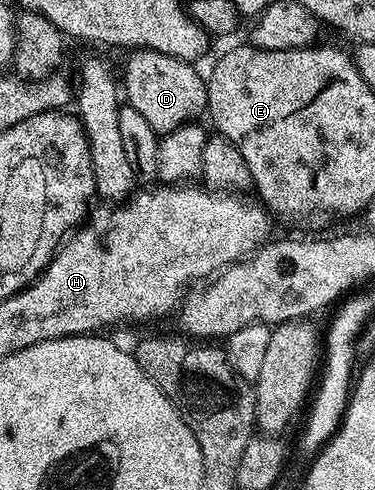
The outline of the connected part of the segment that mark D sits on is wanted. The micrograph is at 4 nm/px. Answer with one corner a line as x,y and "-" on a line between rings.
134,50
126,60
126,73
121,73
120,84
124,89
124,100
129,107
140,110
143,118
148,118
148,126
159,134
176,130
182,124
189,124
199,119
198,115
207,111
206,80
197,72
195,65
188,60
172,58
168,54
160,54
156,50

